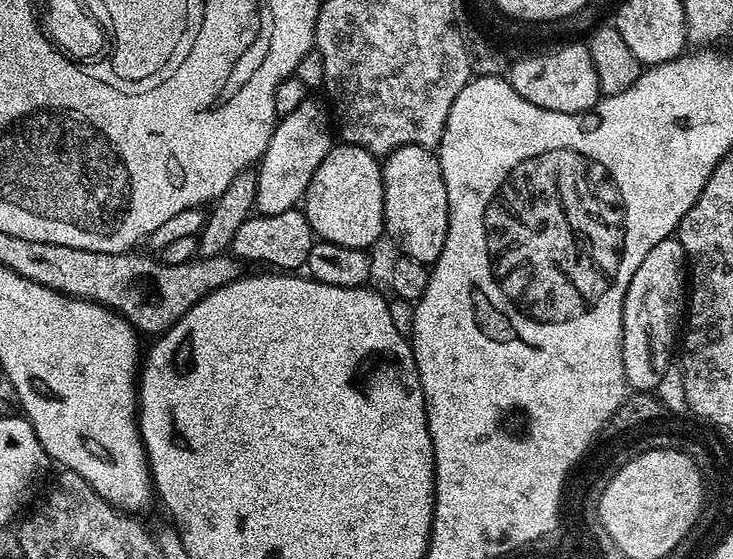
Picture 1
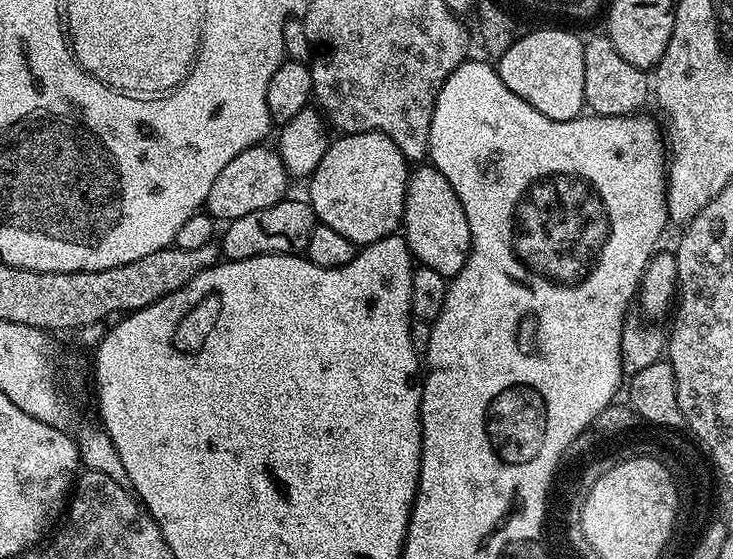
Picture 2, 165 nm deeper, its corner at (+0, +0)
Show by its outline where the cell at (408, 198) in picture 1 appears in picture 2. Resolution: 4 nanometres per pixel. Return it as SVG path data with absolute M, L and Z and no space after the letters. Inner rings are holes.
M424 166L413 167L408 178L402 235L417 265L438 270L438 274L451 278L464 269L472 249L470 222L466 222L466 210L462 210L454 186L446 182L444 175L437 168L420 167Z

